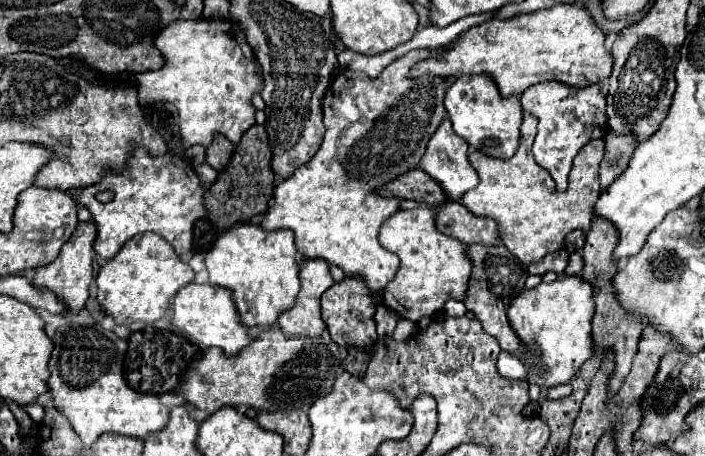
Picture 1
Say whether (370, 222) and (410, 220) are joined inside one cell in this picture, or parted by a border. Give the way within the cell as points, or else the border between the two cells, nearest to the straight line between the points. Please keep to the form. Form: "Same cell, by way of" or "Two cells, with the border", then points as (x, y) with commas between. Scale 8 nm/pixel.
Two cells, with the border (381, 293), (395, 278), (399, 270), (400, 259), (396, 253), (382, 248), (382, 245), (379, 243), (379, 233), (383, 223), (391, 215), (401, 210)

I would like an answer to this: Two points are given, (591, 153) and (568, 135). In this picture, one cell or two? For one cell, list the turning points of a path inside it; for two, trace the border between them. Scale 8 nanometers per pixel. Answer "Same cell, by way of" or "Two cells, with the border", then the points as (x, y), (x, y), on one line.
Two cells, with the border (568, 185), (568, 176), (571, 172), (572, 162), (574, 162), (574, 158), (577, 156), (577, 153), (589, 141), (592, 141), (593, 139), (604, 139)

